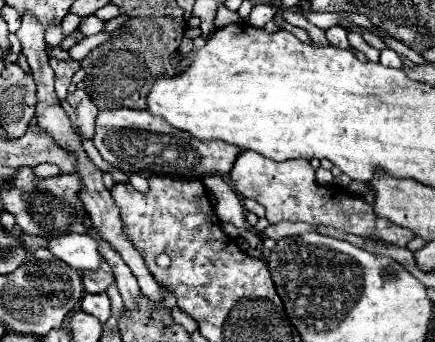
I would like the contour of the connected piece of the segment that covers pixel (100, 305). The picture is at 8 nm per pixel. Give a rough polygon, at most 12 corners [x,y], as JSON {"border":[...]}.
{"border":[[88,295],[82,311],[106,323],[112,313],[108,295]]}

